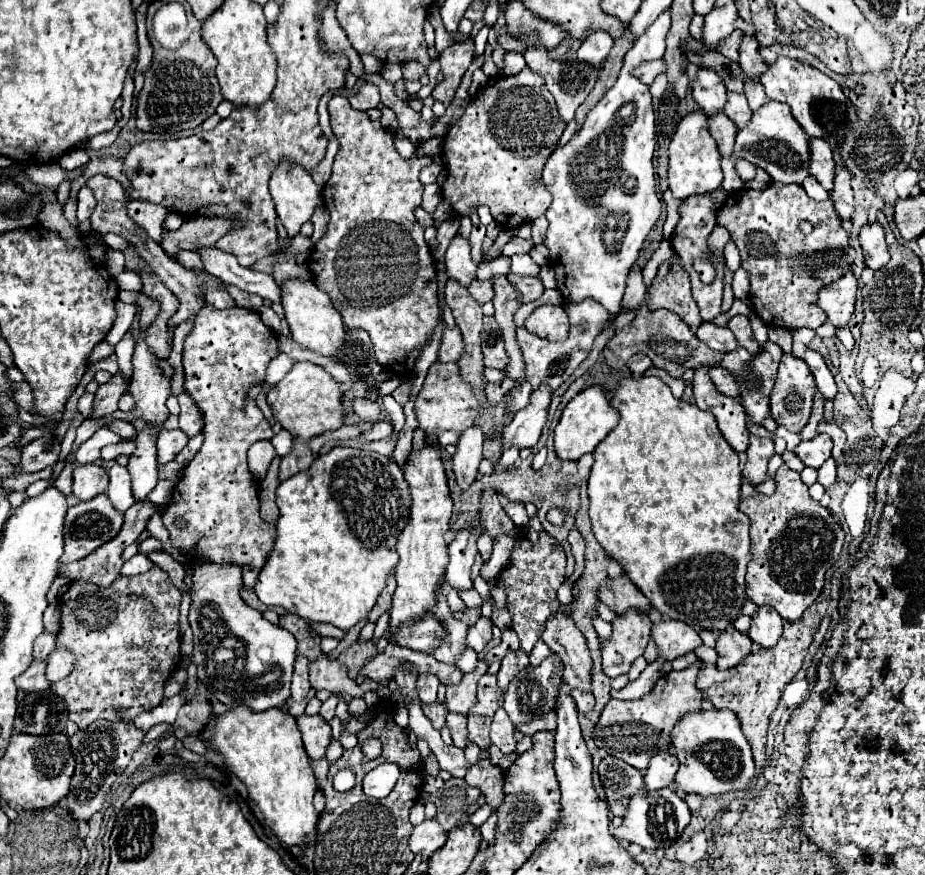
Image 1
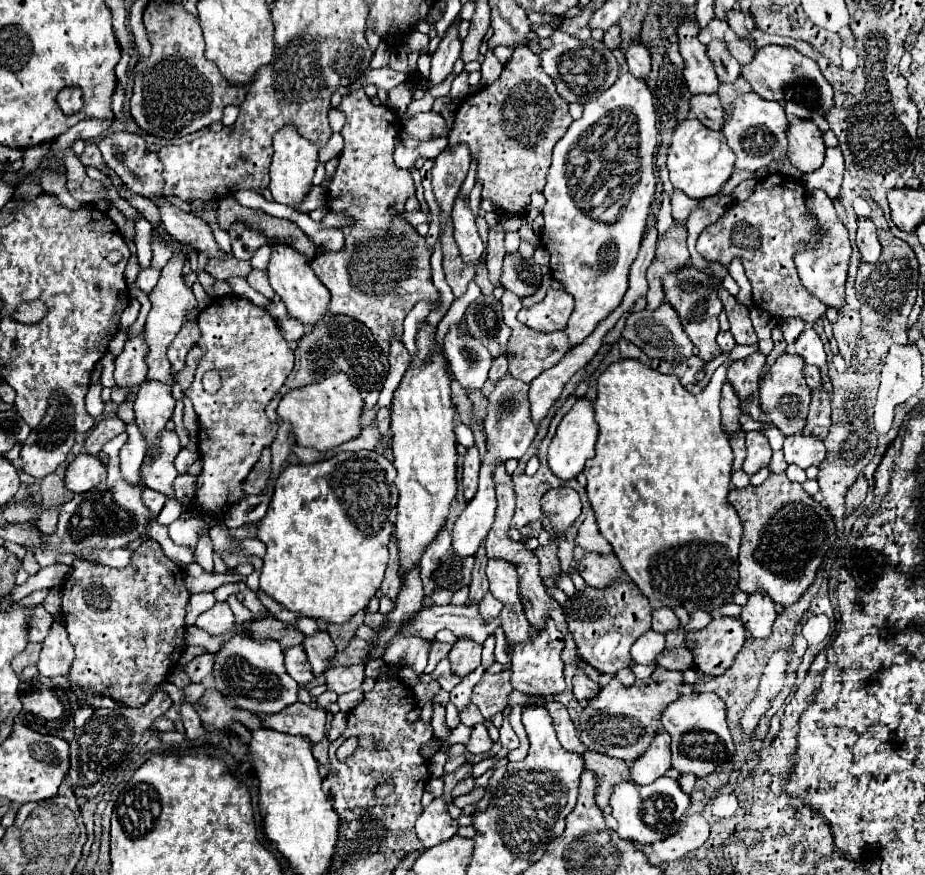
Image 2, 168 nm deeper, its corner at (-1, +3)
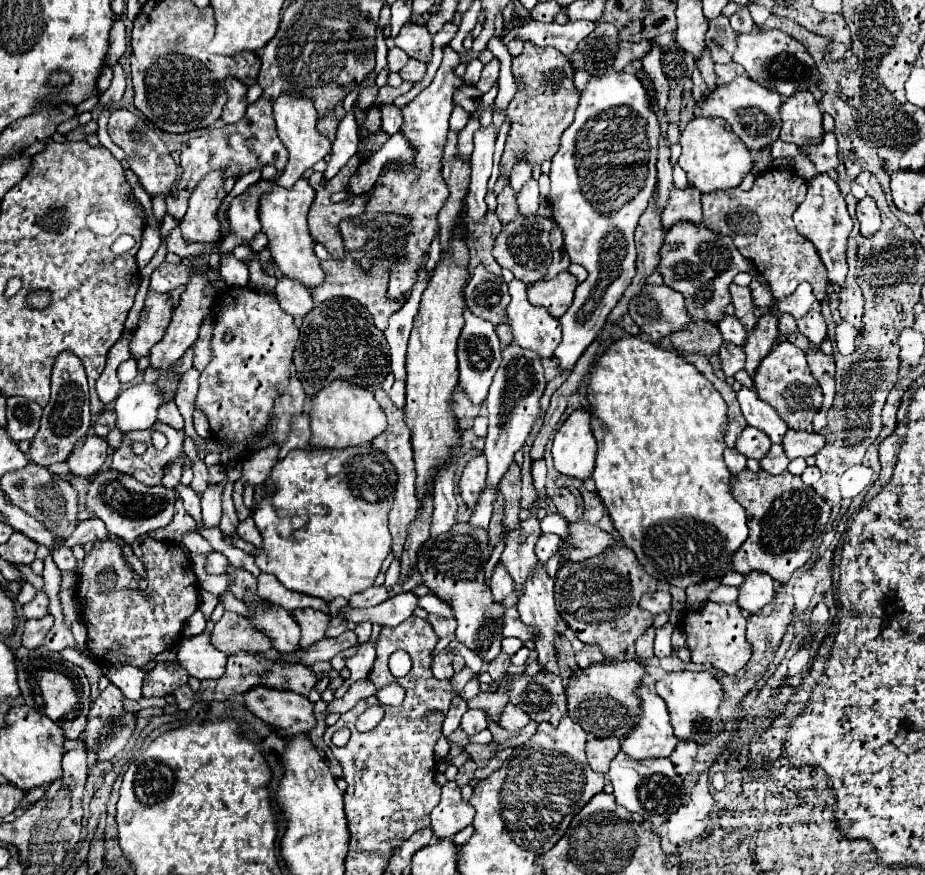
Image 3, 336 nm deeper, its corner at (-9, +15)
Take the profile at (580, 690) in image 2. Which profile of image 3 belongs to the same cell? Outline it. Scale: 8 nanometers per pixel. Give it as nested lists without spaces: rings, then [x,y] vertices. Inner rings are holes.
[[[585,646],[581,652],[575,654],[575,662],[579,668],[587,668],[587,664],[595,664],[595,662],[603,662],[605,656],[601,654],[601,650],[597,646]]]

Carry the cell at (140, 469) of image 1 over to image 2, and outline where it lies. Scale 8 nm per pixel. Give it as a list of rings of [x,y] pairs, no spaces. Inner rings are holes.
[[[145,380],[137,392],[135,400],[135,422],[143,430],[149,450],[159,442],[159,432],[165,430],[165,422],[173,416],[175,398],[171,394],[171,386]]]

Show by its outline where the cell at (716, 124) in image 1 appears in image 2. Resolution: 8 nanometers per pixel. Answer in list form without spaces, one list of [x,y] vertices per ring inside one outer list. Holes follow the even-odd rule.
[[[695,94],[689,100],[689,108],[693,116],[711,130],[721,130],[725,120],[725,110],[719,104],[719,96],[715,94]]]

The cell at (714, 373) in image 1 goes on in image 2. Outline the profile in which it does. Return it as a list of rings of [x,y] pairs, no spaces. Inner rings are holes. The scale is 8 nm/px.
[[[755,352],[743,360],[737,360],[731,364],[729,372],[727,372],[727,382],[735,388],[735,392],[741,398],[753,396],[757,394],[759,388],[759,376],[765,370],[765,354],[763,352]]]

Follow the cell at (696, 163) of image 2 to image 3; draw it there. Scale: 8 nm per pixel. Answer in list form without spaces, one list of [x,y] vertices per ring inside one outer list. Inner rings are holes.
[[[695,116],[681,132],[679,166],[687,172],[691,186],[707,194],[707,192],[739,186],[743,176],[751,172],[753,158],[751,152],[739,140],[739,136],[735,136],[731,128],[727,128],[727,122],[711,116]]]

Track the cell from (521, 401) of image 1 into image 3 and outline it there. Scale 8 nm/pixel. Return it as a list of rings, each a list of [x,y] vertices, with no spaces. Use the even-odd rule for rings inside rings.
[[[511,344],[503,350],[503,360],[499,370],[495,372],[493,384],[489,388],[485,406],[489,412],[489,434],[485,438],[485,456],[489,462],[489,474],[487,474],[487,488],[481,492],[481,498],[477,506],[473,508],[473,514],[469,518],[471,528],[487,529],[491,512],[493,512],[493,502],[499,494],[499,484],[509,466],[513,464],[513,456],[523,448],[525,440],[529,438],[533,424],[541,412],[539,400],[545,390],[545,376],[543,376],[543,366],[541,360],[535,352],[519,348],[519,344]]]

